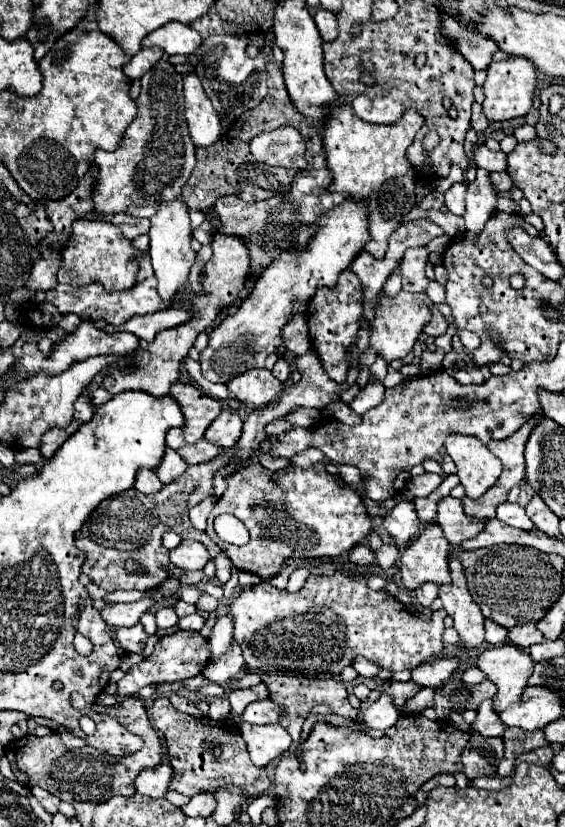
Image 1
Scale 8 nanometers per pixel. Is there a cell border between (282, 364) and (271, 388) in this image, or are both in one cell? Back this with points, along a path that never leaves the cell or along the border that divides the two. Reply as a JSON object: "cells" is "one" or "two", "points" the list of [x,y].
{"cells":"two","points":[[271,371],[272,375],[275,376],[275,378],[279,380],[279,382],[282,382],[286,386]]}

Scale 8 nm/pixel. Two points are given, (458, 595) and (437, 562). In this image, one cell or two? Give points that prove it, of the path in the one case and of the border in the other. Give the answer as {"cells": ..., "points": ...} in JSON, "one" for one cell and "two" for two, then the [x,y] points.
{"cells":"two","points":[[439,585],[450,584],[450,581],[452,581],[450,575],[450,568],[448,565],[448,559],[451,554]]}

